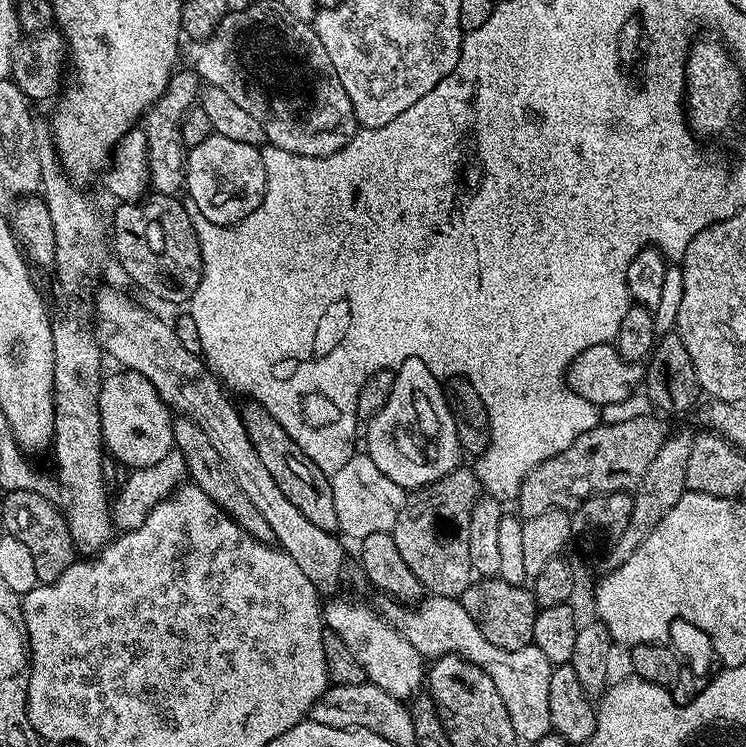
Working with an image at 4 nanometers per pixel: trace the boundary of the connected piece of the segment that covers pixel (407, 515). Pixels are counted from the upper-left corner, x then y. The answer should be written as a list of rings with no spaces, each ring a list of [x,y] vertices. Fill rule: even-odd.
[[[458,466],[438,482],[415,489],[405,499],[391,530],[402,562],[416,575],[421,589],[434,596],[458,598],[474,580],[470,566],[470,514],[482,489],[475,471],[464,467]]]

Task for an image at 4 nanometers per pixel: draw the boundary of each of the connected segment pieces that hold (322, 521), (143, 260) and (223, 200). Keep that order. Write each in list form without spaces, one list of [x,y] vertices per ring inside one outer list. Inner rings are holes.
[[[255,402],[245,405],[240,408],[240,417],[248,431],[250,442],[254,442],[254,450],[258,450],[258,459],[266,465],[266,471],[273,476],[278,490],[282,490],[282,494],[290,498],[290,503],[298,506],[299,512],[307,520],[314,522],[318,530],[335,533],[340,523],[338,514],[334,511],[334,490],[329,473],[318,470],[318,466],[314,466],[314,462],[306,458],[302,450],[298,450],[294,438],[290,438],[290,434],[286,434],[286,430],[278,426],[265,405]]]
[[[154,192],[148,195],[145,195],[144,199],[137,200],[135,202],[120,202],[115,206],[116,213],[112,216],[112,224],[110,220],[110,248],[116,251],[116,256],[120,259],[120,264],[124,267],[124,272],[129,276],[130,279],[133,280],[134,283],[137,284],[138,287],[141,288],[144,292],[149,292],[150,295],[164,301],[170,302],[172,304],[182,304],[189,303],[194,294],[194,291],[198,288],[198,283],[201,282],[201,278],[204,273],[204,263],[202,262],[201,256],[201,246],[200,239],[197,237],[197,232],[194,230],[194,226],[192,224],[192,215],[191,211],[179,201],[180,198],[176,196],[170,195],[162,195],[160,193]]]
[[[211,138],[187,149],[184,173],[186,193],[193,200],[195,211],[207,220],[225,226],[245,220],[260,205],[266,186],[266,174],[260,163],[260,148]]]

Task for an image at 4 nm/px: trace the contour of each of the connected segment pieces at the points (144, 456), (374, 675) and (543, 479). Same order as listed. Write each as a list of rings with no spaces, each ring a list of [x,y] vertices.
[[[116,370],[113,376],[105,375],[100,385],[98,410],[105,449],[128,469],[154,466],[154,462],[173,451],[173,413],[142,374]]]
[[[334,600],[323,605],[322,615],[325,627],[342,638],[342,642],[349,647],[350,654],[362,666],[369,683],[402,701],[411,699],[421,691],[426,678],[424,657],[377,611],[375,613],[350,600]]]
[[[632,416],[613,424],[601,422],[594,430],[586,430],[582,438],[574,438],[562,454],[554,454],[554,458],[546,458],[534,466],[522,482],[515,507],[520,507],[519,515],[527,518],[555,508],[575,510],[583,500],[601,496],[603,492],[631,493],[642,482],[646,466],[654,462],[654,454],[658,454],[664,439],[663,422],[652,416]]]

